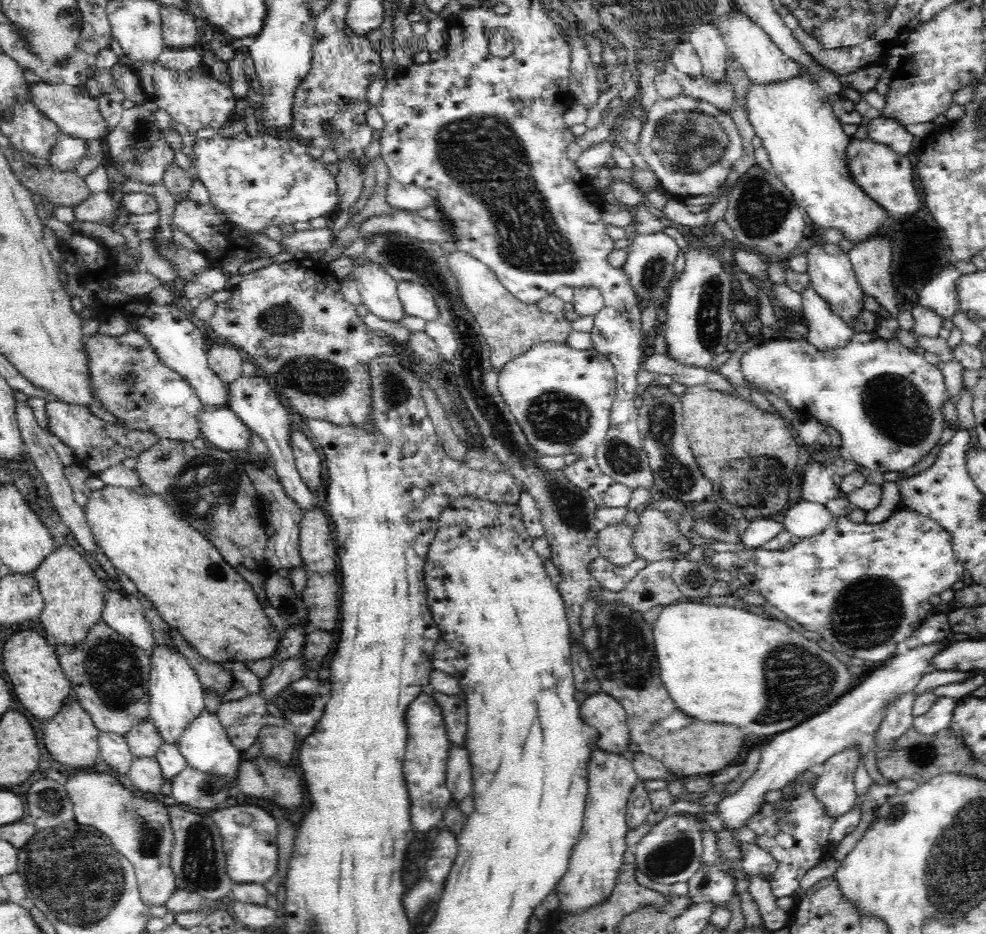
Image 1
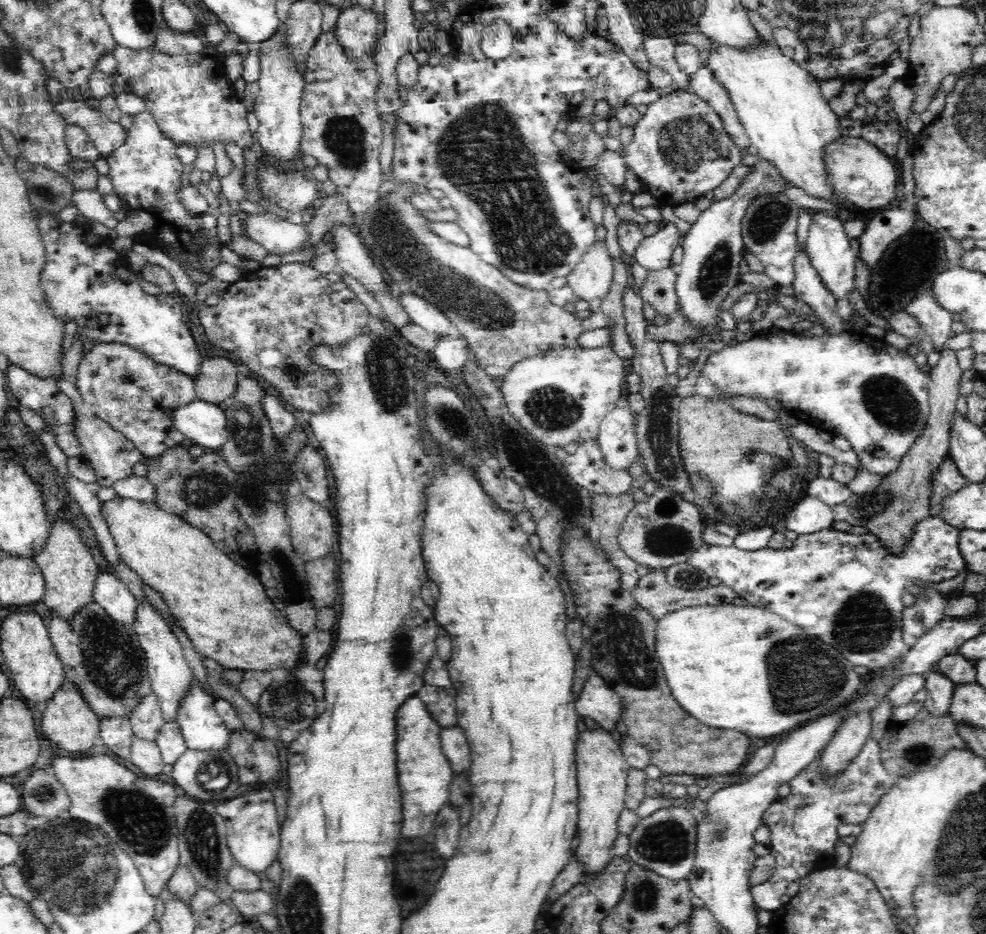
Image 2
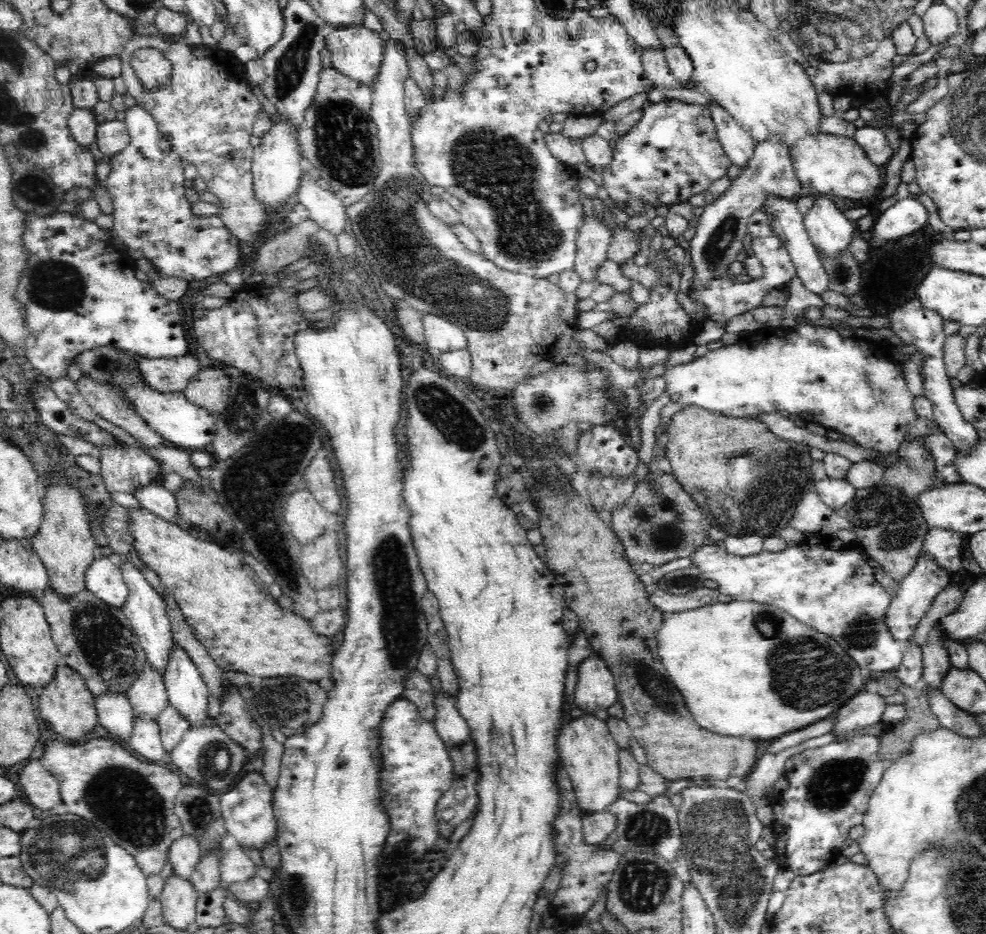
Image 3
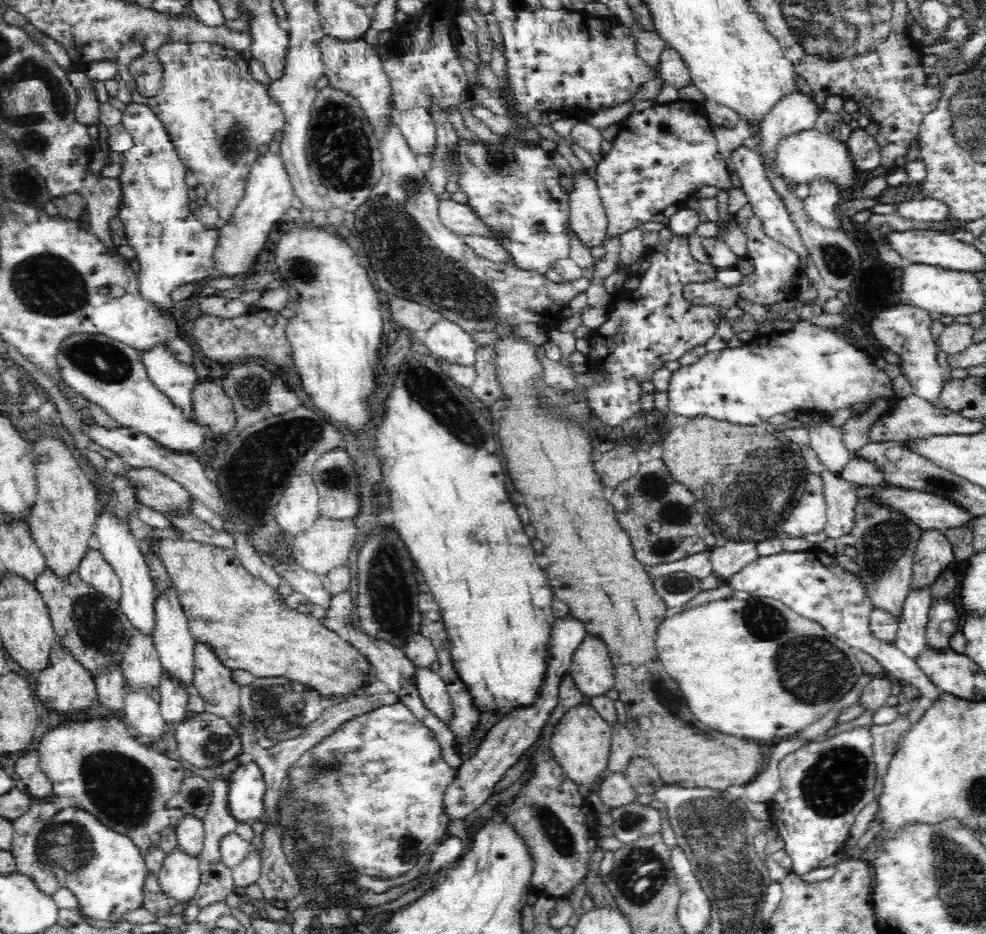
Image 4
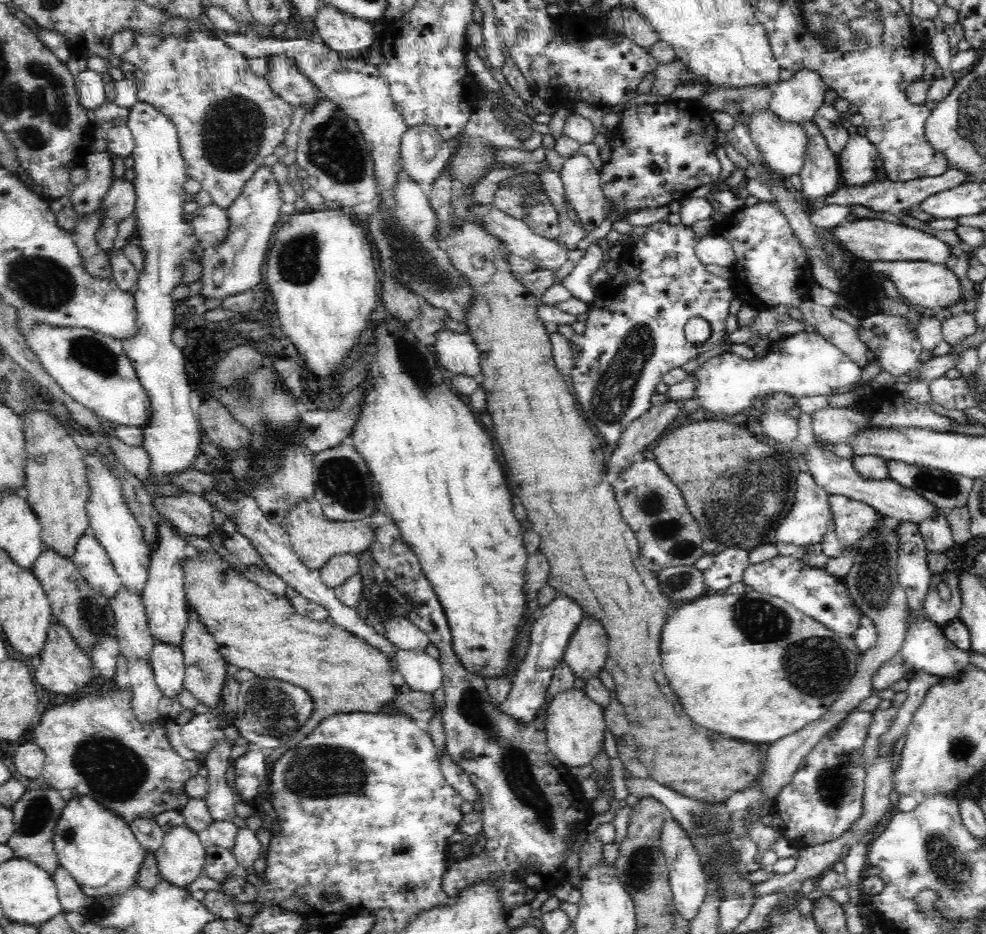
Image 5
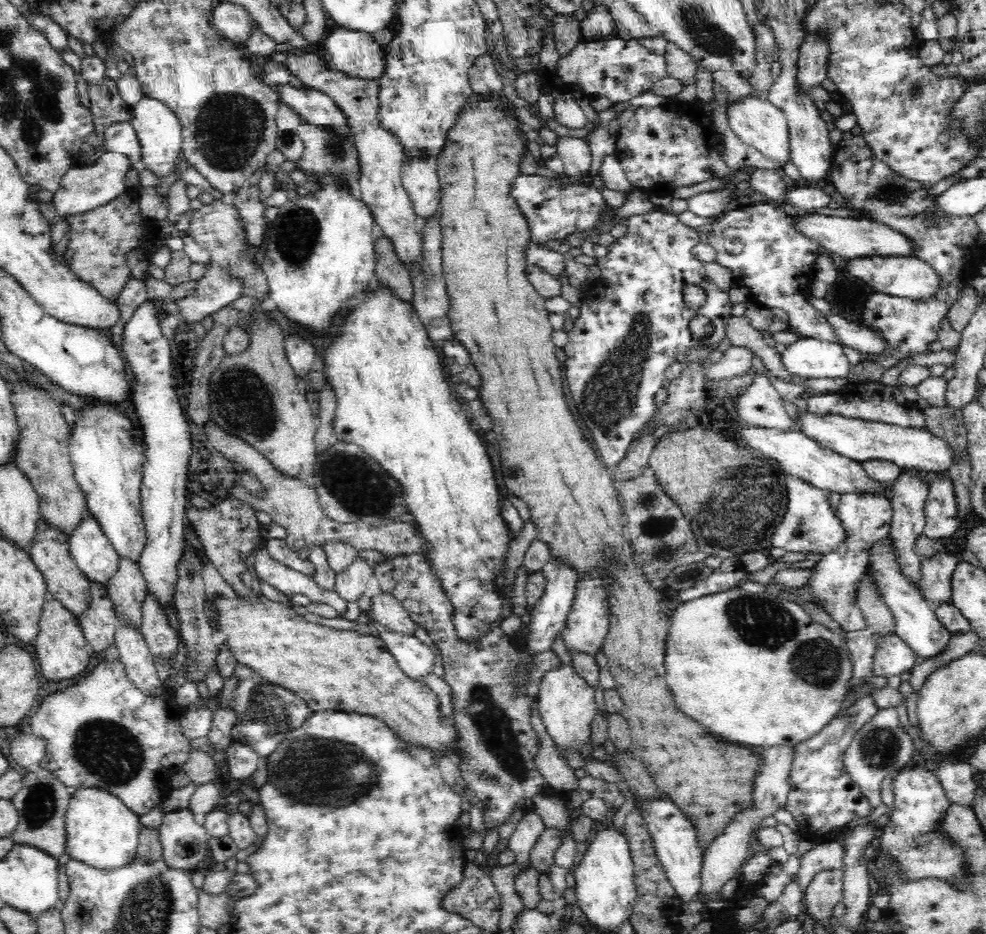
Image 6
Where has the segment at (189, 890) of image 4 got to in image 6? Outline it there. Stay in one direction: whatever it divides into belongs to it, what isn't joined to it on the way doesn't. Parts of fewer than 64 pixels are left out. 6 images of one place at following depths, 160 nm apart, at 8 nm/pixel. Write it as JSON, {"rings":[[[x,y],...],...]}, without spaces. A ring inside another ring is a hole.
{"rings":[[[182,809],[164,815],[159,828],[162,855],[170,867],[190,872],[208,856],[207,830],[194,821],[193,811]]]}

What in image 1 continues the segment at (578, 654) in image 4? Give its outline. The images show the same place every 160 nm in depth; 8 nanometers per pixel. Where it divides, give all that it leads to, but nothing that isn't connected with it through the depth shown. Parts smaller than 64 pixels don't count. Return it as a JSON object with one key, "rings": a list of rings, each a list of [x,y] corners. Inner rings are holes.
{"rings":[[[600,690],[588,695],[580,705],[583,721],[599,734],[595,740],[604,751],[622,754],[633,742],[624,707],[612,695]]]}

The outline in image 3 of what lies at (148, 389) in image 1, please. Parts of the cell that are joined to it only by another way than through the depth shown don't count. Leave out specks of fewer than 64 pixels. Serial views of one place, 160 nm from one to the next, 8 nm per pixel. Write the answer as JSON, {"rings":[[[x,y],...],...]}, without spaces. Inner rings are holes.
{"rings":[[[190,353],[178,358],[146,358],[134,355],[140,365],[145,382],[154,390],[180,392],[201,369],[198,360]],[[84,376],[80,377],[77,387],[96,414],[126,430],[143,448],[158,448],[166,444],[158,433],[147,428],[141,418],[135,416],[131,410],[127,410],[123,396],[115,388],[105,384],[95,384],[94,380],[87,380]]]}

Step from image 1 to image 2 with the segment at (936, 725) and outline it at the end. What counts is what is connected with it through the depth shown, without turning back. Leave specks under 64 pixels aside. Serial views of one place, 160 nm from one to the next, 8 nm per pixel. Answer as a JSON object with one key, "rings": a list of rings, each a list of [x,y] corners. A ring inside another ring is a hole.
{"rings":[[[935,668],[928,672],[925,678],[925,688],[928,693],[923,702],[923,708],[934,717],[949,715],[950,700],[955,684],[946,676],[936,672]]]}

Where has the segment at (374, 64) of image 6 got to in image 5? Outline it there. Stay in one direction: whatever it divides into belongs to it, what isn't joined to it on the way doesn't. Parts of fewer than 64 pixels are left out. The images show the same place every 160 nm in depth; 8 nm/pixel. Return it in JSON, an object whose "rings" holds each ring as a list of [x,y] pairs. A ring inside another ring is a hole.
{"rings":[[[326,4],[319,8],[315,26],[323,42],[343,60],[366,59],[370,46],[382,39],[373,23],[347,16]]]}

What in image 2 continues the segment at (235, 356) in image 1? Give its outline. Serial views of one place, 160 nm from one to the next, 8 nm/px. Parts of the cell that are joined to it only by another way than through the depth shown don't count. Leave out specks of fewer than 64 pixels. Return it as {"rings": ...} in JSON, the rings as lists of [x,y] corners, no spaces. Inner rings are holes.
{"rings":[[[222,356],[202,361],[194,379],[196,398],[215,405],[224,404],[236,392],[238,366]]]}

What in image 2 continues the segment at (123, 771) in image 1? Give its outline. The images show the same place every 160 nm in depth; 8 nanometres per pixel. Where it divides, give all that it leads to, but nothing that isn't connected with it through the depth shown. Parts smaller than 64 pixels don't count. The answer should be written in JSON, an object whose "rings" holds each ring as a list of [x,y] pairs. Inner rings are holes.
{"rings":[[[113,717],[112,719],[100,719],[99,733],[102,742],[112,754],[117,754],[123,761],[129,761],[131,757],[131,744],[134,731],[129,717]]]}

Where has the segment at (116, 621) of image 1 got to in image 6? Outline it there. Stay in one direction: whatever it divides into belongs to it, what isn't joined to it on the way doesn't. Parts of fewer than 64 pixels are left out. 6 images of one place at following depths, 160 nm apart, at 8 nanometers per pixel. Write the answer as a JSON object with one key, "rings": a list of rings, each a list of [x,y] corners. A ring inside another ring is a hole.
{"rings":[[[89,511],[84,512],[78,526],[71,531],[69,547],[82,574],[91,582],[107,586],[112,574],[118,570],[120,557],[106,538],[100,522]]]}

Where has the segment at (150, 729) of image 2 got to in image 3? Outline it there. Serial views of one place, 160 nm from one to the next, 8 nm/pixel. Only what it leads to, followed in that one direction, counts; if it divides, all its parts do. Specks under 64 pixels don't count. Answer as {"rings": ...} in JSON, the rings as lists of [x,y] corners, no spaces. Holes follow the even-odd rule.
{"rings":[[[145,665],[143,672],[136,676],[137,680],[130,686],[128,690],[127,696],[128,701],[133,708],[134,717],[138,717],[142,719],[150,719],[152,721],[157,721],[159,715],[162,710],[166,708],[169,704],[169,699],[167,696],[167,689],[165,688],[165,683],[163,680],[163,675],[160,673],[156,673],[150,665]]]}

